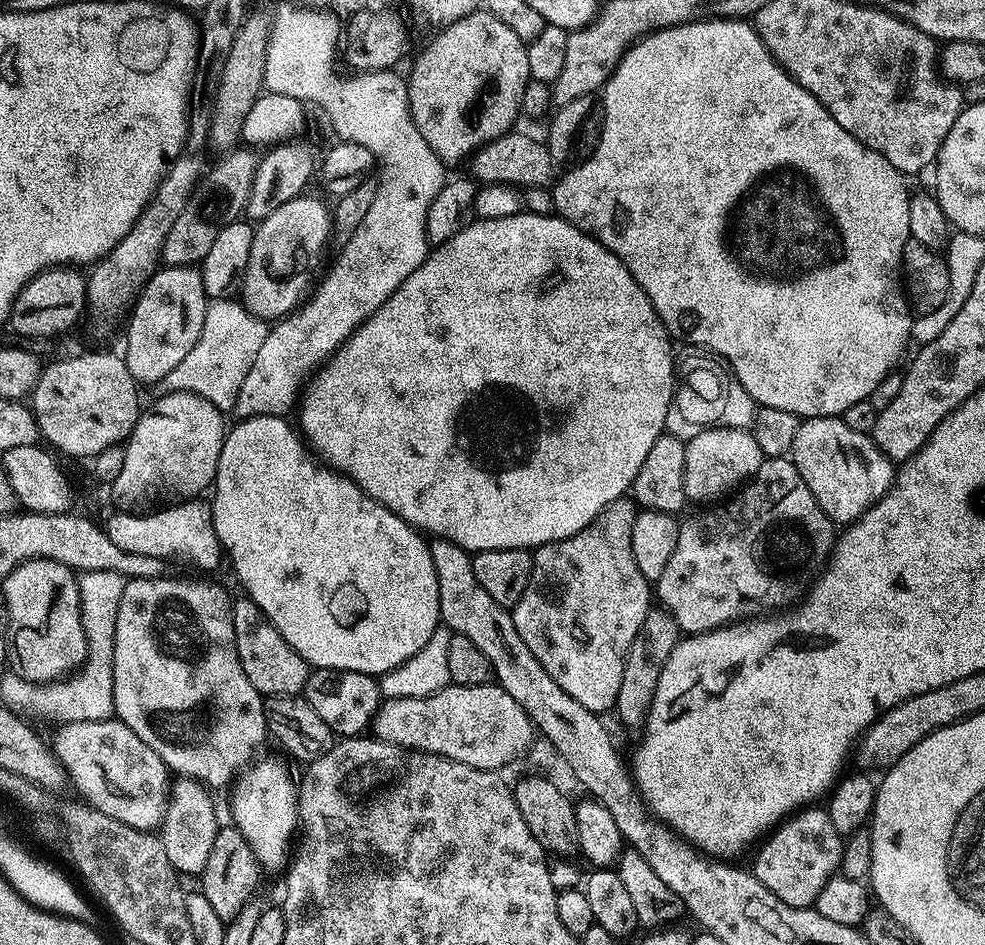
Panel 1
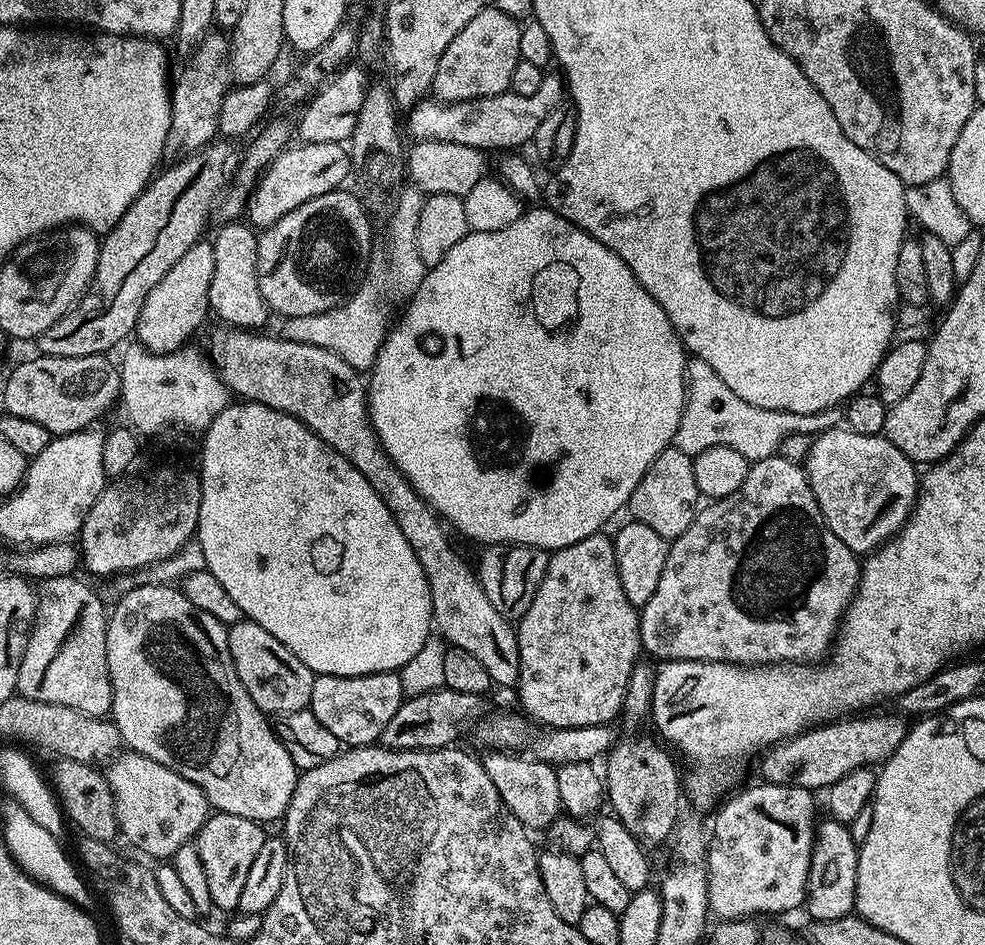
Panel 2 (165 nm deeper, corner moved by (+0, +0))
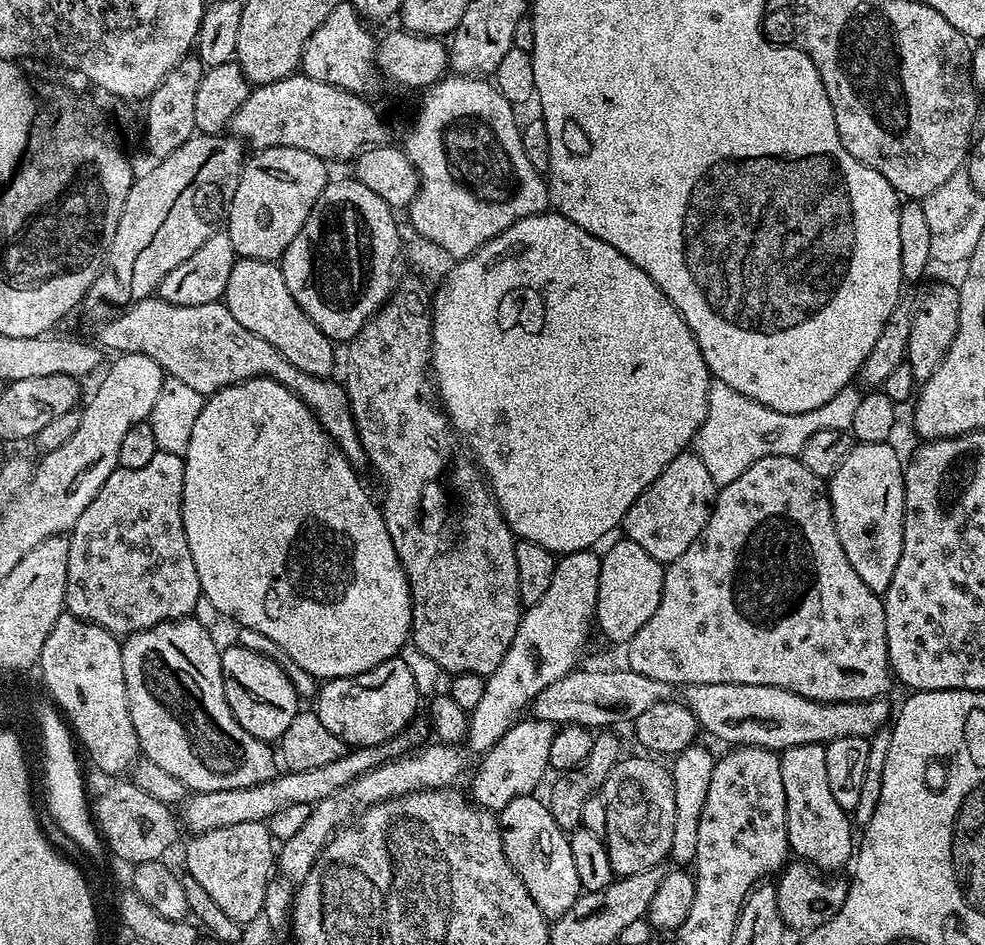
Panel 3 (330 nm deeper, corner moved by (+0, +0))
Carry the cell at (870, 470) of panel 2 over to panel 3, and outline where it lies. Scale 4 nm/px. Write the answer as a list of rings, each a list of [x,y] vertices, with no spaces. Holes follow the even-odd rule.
[[[853,443],[846,458],[842,458],[842,466],[827,481],[842,550],[846,550],[858,578],[877,594],[888,591],[894,570],[898,570],[898,558],[902,558],[904,541],[905,461],[890,445]]]

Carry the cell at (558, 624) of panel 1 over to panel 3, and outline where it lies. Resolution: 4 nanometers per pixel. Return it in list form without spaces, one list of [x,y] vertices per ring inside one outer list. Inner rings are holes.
[[[524,718],[512,725],[510,730],[506,730],[506,734],[502,734],[502,738],[489,752],[483,753],[480,765],[476,768],[476,773],[472,776],[472,792],[470,796],[480,807],[486,808],[494,813],[501,812],[510,802],[514,802],[516,796],[530,796],[537,791],[536,787],[540,784],[540,779],[547,772],[550,772],[548,759],[550,758],[551,742],[554,735],[553,725],[547,720],[534,720]]]

